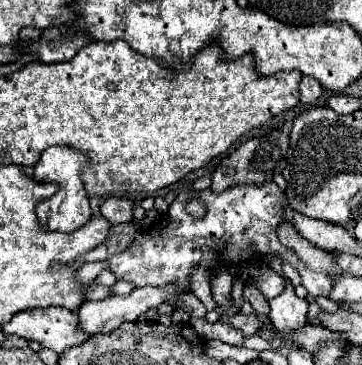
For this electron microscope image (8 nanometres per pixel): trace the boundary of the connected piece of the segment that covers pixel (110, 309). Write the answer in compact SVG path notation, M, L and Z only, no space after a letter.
M170 284L156 288L134 288L128 296L110 296L98 302L84 302L78 310L80 328L88 334L116 330L124 322L138 320L150 308L158 308L164 302L174 302L178 294L178 286Z

